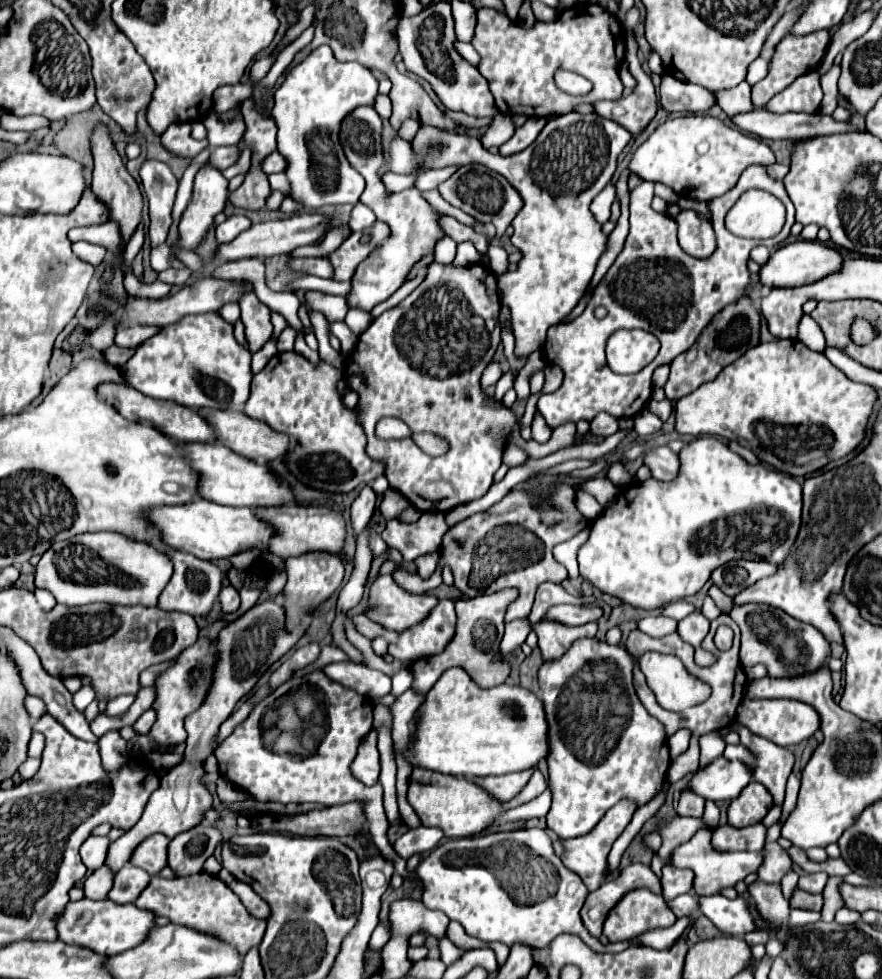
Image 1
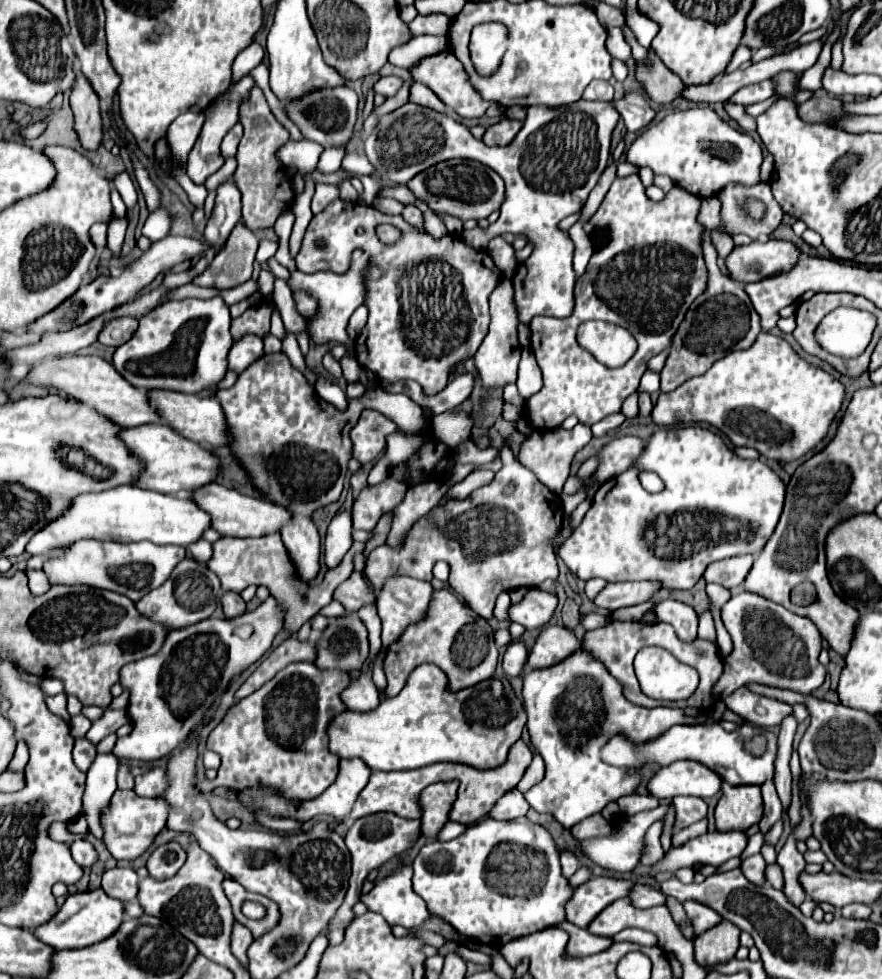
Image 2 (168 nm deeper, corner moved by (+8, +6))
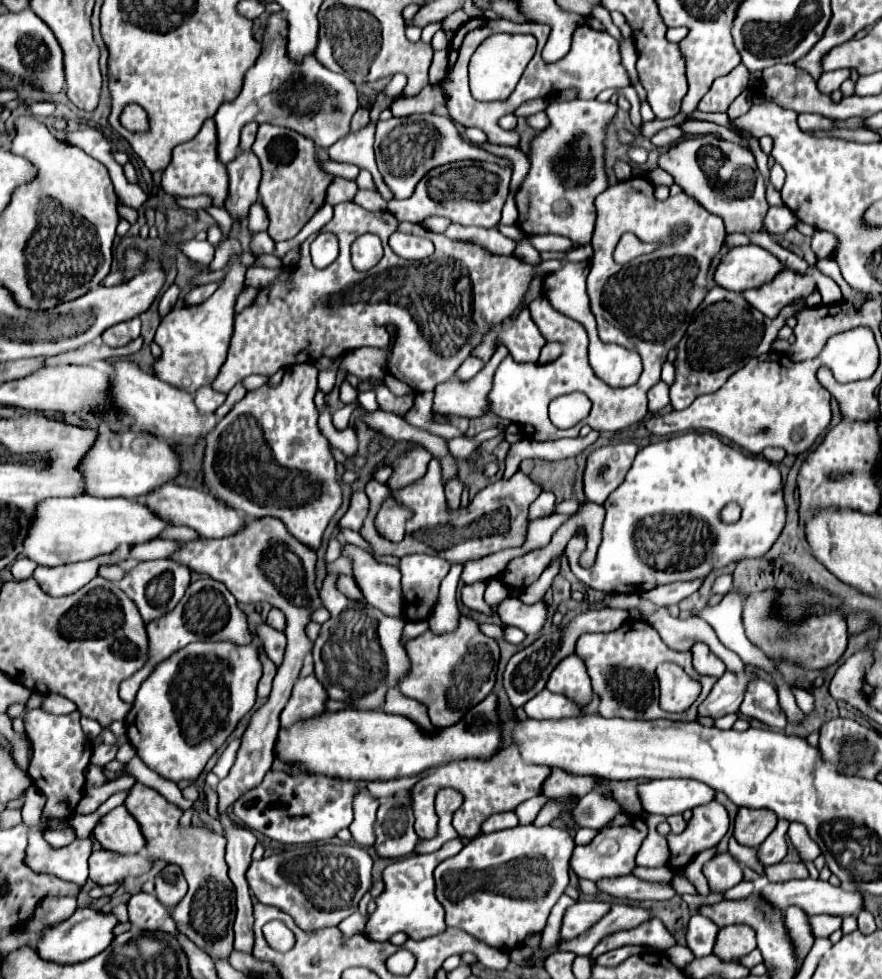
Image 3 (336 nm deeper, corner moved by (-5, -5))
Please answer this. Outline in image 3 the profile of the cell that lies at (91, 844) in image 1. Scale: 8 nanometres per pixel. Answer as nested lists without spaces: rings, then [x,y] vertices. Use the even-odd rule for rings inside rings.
[[[93,851],[89,857],[89,879],[97,885],[121,883],[127,877],[139,877],[153,867],[143,853],[139,855],[115,855],[115,851]]]

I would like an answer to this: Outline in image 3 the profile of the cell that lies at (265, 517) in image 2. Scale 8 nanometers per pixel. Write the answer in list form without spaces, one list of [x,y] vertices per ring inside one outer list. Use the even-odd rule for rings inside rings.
[[[167,483],[167,487],[159,487],[159,491],[153,491],[151,495],[143,495],[143,499],[139,499],[139,503],[147,503],[147,507],[151,507],[151,511],[155,511],[155,515],[159,515],[159,519],[171,519],[171,523],[175,523],[175,527],[191,527],[201,537],[207,537],[207,539],[211,539],[211,537],[219,539],[219,537],[233,535],[233,533],[241,531],[243,523],[245,523],[245,517],[241,517],[237,511],[225,507],[221,501],[217,501],[207,491],[195,489],[195,487],[181,487],[175,483]]]

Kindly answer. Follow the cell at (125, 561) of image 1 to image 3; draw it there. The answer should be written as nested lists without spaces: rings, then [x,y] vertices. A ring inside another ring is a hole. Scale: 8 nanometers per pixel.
[[[157,559],[157,561],[141,561],[137,567],[133,567],[125,579],[119,583],[119,587],[133,599],[133,603],[139,607],[139,613],[147,623],[159,619],[159,615],[167,615],[175,609],[175,605],[185,595],[185,589],[189,587],[191,571],[179,563],[173,563],[169,559]]]

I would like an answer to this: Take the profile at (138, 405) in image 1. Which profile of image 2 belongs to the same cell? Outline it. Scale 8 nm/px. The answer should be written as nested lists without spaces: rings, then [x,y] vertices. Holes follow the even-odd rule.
[[[68,356],[68,358],[50,358],[42,360],[28,372],[28,382],[38,386],[56,386],[62,396],[82,400],[84,404],[96,408],[100,414],[108,416],[112,422],[122,424],[126,428],[136,428],[142,424],[158,424],[162,422],[162,416],[158,410],[148,402],[148,394],[144,390],[134,388],[130,382],[126,382],[116,368],[102,360],[100,356]]]

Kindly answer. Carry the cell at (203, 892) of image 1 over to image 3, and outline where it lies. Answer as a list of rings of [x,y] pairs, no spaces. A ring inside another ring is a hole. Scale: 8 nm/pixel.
[[[135,783],[129,789],[123,805],[137,819],[147,839],[145,849],[147,855],[155,857],[155,860],[179,865],[187,877],[189,891],[183,897],[183,901],[171,909],[177,929],[183,935],[187,935],[199,949],[207,951],[213,959],[217,957],[227,959],[229,953],[233,951],[233,919],[235,919],[235,889],[227,875],[225,863],[227,841],[207,827],[197,825],[183,827],[179,823],[183,811],[175,803],[171,803],[171,815],[165,815],[169,811],[167,799],[143,783]]]

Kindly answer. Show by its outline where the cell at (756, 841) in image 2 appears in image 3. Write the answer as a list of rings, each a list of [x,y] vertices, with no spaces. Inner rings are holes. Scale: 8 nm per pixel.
[[[742,880],[735,887],[724,893],[725,900],[740,900],[750,896],[755,890],[754,884],[749,881]]]

